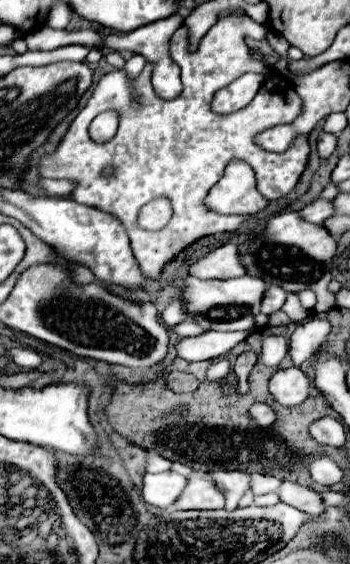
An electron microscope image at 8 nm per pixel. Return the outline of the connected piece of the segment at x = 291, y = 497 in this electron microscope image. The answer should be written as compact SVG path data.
M283 481L281 483L281 489L279 489L279 499L287 505L293 505L297 507L299 511L315 517L323 511L323 503L319 499L319 495L309 489L309 487L301 487L297 483L289 483L289 481Z

